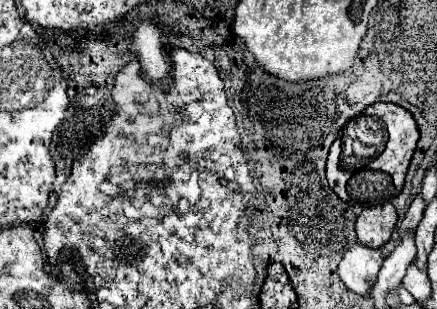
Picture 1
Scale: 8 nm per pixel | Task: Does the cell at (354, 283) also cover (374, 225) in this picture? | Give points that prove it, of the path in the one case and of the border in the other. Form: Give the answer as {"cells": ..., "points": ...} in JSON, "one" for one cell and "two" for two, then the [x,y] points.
{"cells":"two","points":[[359,241],[362,244],[368,245],[369,247],[376,249],[381,248],[384,244],[386,244],[386,242],[389,242],[395,236]]}

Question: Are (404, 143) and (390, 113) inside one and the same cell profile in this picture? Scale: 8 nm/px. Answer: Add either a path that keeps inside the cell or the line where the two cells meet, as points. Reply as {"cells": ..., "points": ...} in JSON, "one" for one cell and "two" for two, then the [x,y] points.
{"cells":"one","points":[[394,132]]}

